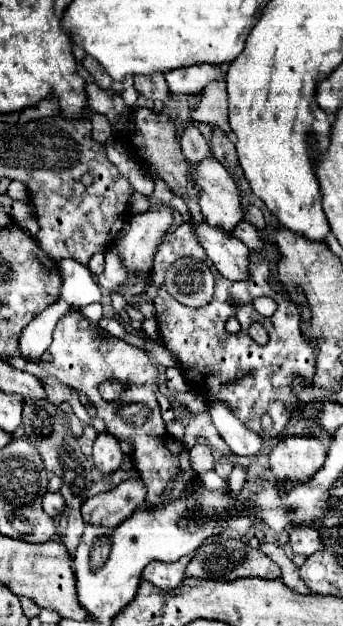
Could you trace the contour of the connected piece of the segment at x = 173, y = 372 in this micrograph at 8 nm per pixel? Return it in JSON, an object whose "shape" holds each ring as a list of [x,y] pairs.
{"shape":[[[172,367],[172,369],[166,369],[166,387],[170,391],[188,391],[188,381],[184,377],[184,371],[180,367]]]}

